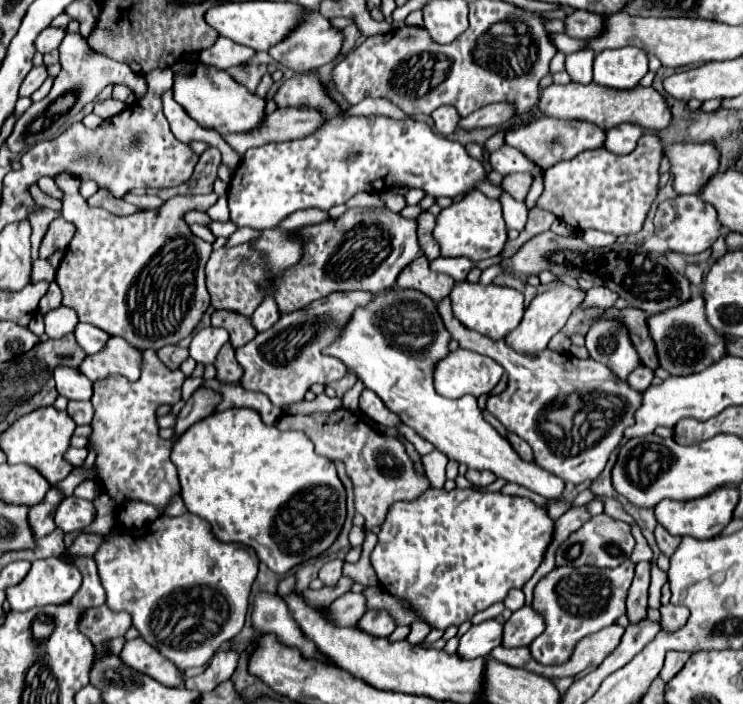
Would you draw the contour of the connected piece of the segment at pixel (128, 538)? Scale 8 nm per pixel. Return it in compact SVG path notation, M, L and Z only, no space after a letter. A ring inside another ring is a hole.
M102 492L94 500L94 506L98 514L94 522L84 528L84 532L104 534L106 538L94 554L100 582L106 590L106 604L114 612L128 612L132 616L132 626L150 646L184 670L202 666L212 658L214 650L224 640L232 640L240 634L248 612L250 588L258 572L258 556L252 548L216 540L210 526L194 514L184 514L178 518L164 516L142 528L128 530L116 522L116 512L108 494Z

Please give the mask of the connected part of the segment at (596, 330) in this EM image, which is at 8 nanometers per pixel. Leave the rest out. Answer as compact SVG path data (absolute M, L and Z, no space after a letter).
M600 320L592 324L586 334L586 348L592 360L612 368L620 380L626 380L626 376L640 366L640 358L626 328L616 320Z

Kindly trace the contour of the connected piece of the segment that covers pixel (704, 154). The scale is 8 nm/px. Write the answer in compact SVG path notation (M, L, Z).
M710 142L670 144L664 154L670 158L678 194L700 194L704 184L718 172L718 150Z

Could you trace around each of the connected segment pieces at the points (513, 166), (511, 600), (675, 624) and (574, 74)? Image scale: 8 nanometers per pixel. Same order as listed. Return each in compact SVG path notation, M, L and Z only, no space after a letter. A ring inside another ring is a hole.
M502 146L498 152L494 152L490 156L490 164L502 176L510 176L516 172L528 172L530 176L536 178L538 174L542 174L540 166L532 164L532 160L528 160L528 156L524 156L522 152L518 152L512 146Z
M512 590L512 592L508 592L508 596L506 596L506 600L504 600L504 606L508 608L508 610L518 610L518 608L522 608L524 606L524 594L522 594L522 590Z
M666 604L660 606L660 626L664 632L676 632L688 620L688 608Z
M580 50L566 56L566 72L570 74L572 82L578 84L592 82L592 60L594 60L594 52L590 50Z

